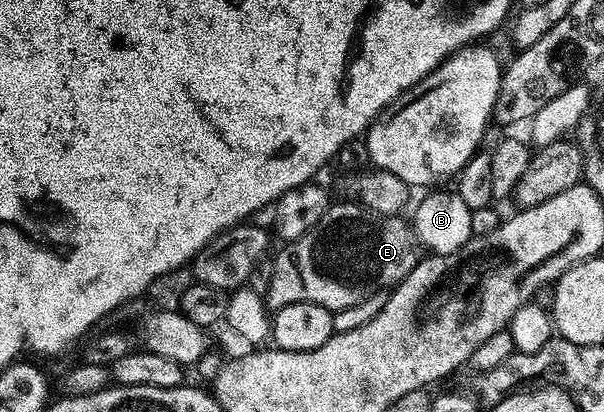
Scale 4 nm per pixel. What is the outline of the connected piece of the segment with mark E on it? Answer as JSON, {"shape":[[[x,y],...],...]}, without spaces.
{"shape":[[[332,203],[311,233],[284,243],[283,249],[273,256],[275,268],[265,295],[268,309],[278,310],[291,303],[315,303],[332,313],[340,312],[349,306],[357,306],[357,302],[365,302],[365,298],[377,291],[390,289],[415,269],[421,252],[415,249],[417,237],[412,225],[408,221],[406,224],[402,215],[379,215],[358,203],[350,203]]]}

